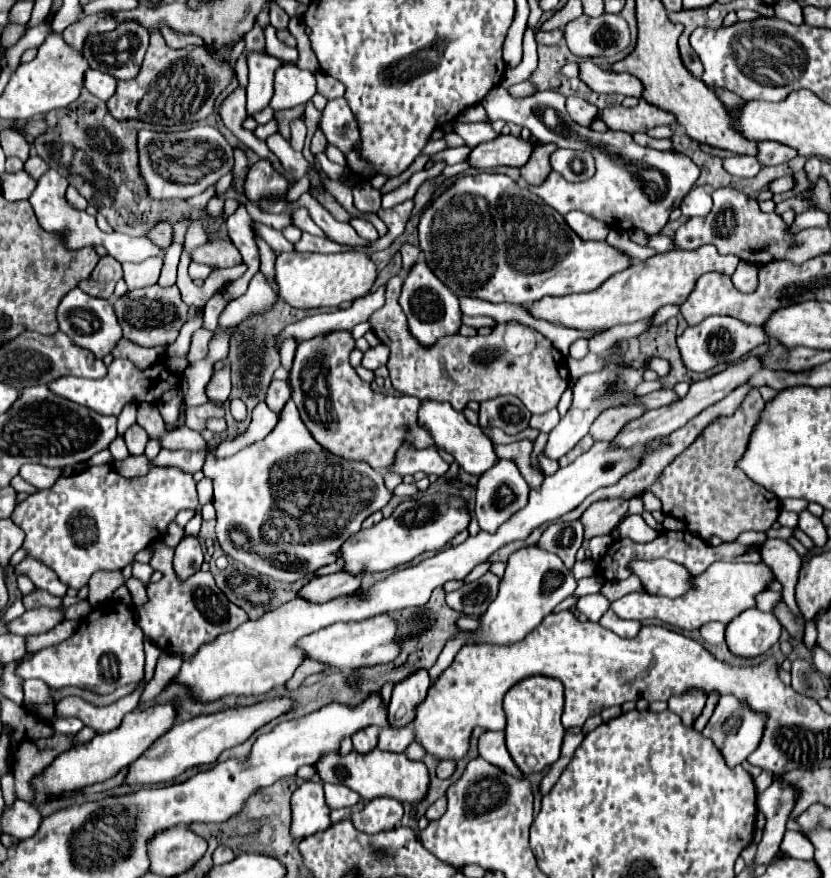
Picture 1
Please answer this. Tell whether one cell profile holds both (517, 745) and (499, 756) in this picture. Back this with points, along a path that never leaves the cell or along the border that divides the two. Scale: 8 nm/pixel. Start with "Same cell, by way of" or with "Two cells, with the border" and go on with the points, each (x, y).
Two cells, with the border (504, 731), (507, 750), (513, 762), (515, 762), (524, 775)

